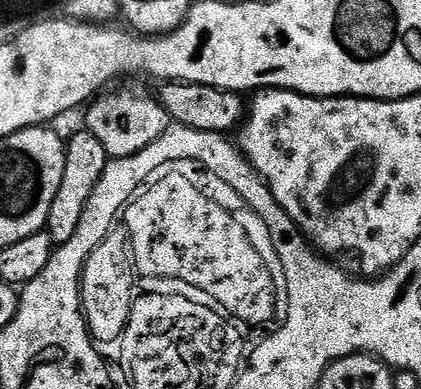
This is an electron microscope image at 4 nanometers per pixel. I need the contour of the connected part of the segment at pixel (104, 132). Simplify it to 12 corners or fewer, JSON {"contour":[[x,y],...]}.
{"contour":[[132,86],[101,93],[83,125],[125,158],[170,125],[159,97]]}

